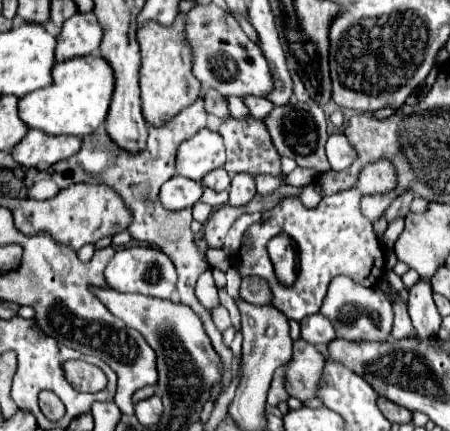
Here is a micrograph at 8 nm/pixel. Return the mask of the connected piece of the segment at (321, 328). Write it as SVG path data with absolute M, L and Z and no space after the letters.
M312 314L312 316L306 316L300 320L300 338L314 346L320 346L320 344L326 346L328 342L332 342L336 338L336 334L326 316Z

